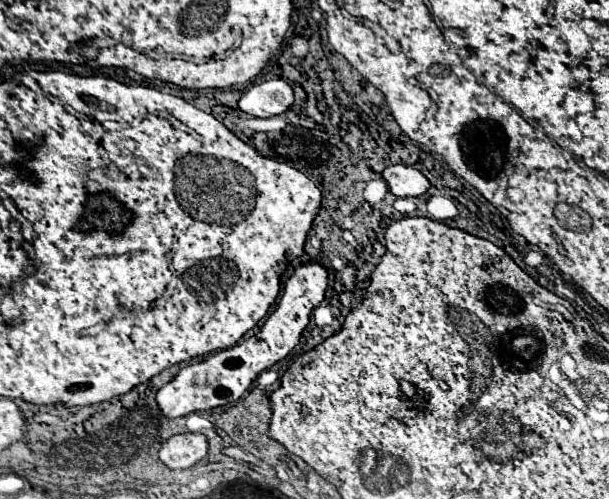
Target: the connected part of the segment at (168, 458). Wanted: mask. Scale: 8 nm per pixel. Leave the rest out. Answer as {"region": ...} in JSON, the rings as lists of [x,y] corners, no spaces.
{"region":[[[202,433],[174,435],[160,447],[160,461],[170,469],[188,469],[208,453],[208,441]]]}

